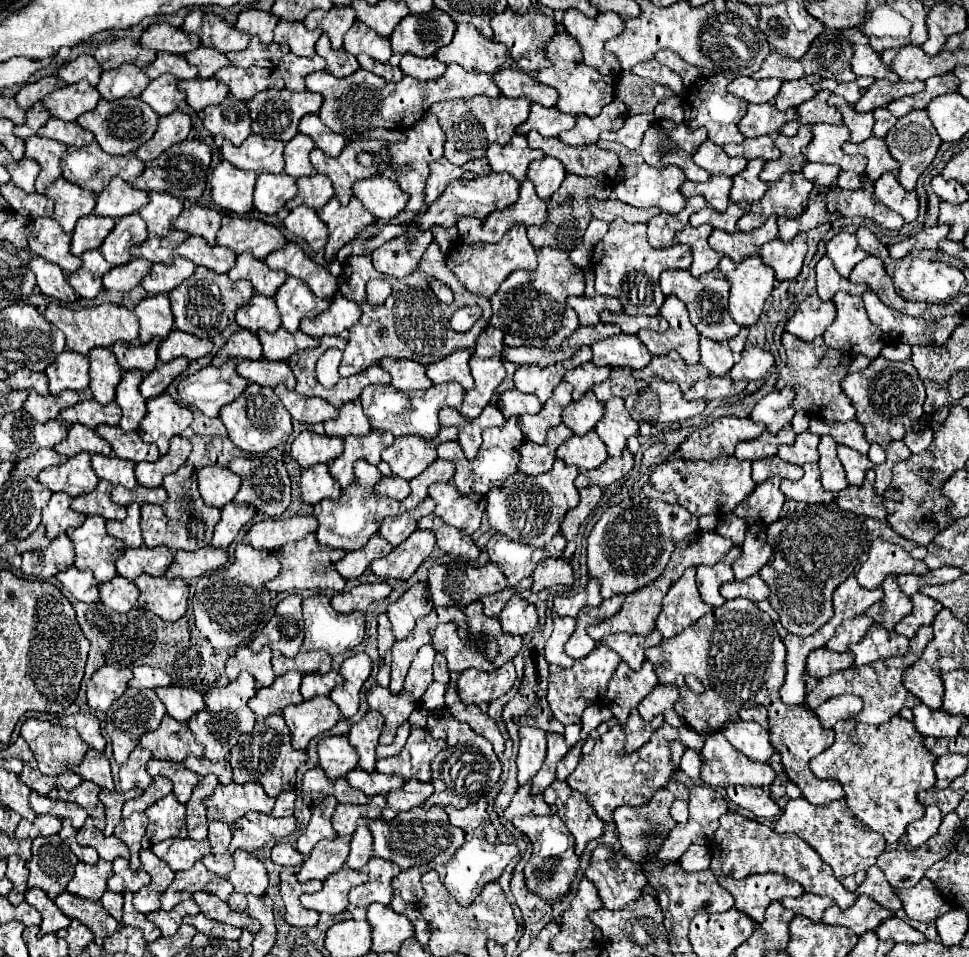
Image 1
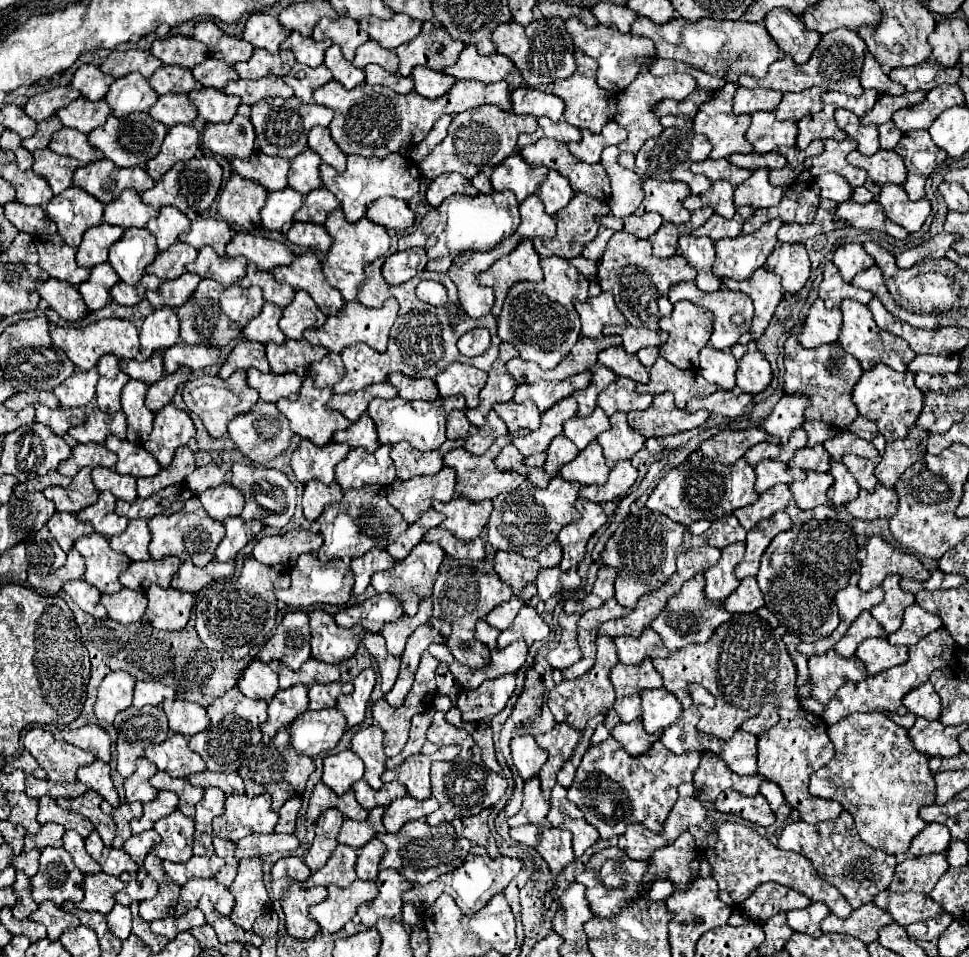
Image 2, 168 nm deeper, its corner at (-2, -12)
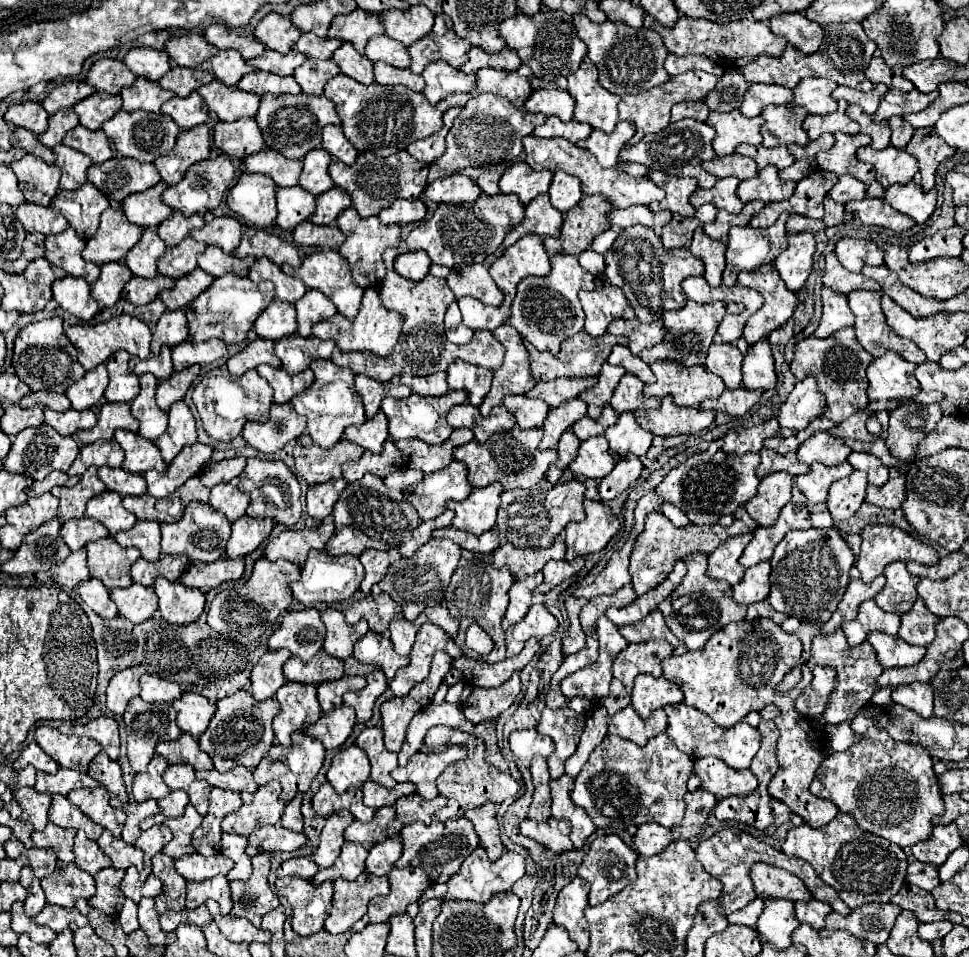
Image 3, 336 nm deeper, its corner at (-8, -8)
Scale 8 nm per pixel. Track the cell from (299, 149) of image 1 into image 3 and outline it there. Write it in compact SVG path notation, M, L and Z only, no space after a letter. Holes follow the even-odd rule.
M315 148L315 150L307 152L307 156L303 160L303 172L299 176L299 186L309 190L315 196L329 190L333 186L333 180L327 172L329 162L331 162L331 156L323 148Z

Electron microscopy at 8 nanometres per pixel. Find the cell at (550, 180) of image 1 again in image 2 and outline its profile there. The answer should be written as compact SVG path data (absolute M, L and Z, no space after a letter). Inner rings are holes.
M549 170L547 180L539 186L537 192L545 204L545 212L549 216L555 216L561 208L565 208L569 204L569 200L573 198L573 190L569 180L565 180L559 172Z

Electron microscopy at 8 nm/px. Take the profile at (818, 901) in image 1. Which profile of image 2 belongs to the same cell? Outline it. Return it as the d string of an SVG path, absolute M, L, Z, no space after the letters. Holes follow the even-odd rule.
M813 902L803 910L791 910L787 914L787 924L795 930L795 932L803 932L803 934L811 934L815 938L819 938L821 932L821 920L827 918L831 912L823 902Z

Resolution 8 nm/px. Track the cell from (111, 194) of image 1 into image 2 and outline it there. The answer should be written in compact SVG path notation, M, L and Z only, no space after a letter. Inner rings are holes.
M125 190L117 200L109 202L105 206L103 222L121 226L121 228L133 228L133 226L147 226L151 218L157 216L155 206L147 206L141 200L141 194L137 190Z

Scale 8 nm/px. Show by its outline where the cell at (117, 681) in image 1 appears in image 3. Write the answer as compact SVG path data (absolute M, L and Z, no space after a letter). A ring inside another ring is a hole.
M135 666L119 670L107 686L107 710L111 710L115 716L121 716L127 708L127 702L139 696L139 678L143 674L143 668Z

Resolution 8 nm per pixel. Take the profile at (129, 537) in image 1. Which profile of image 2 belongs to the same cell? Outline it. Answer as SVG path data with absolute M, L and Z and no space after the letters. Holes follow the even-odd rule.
M137 518L137 520L131 520L127 530L119 536L113 536L111 540L111 548L129 556L131 560L149 560L149 542L151 542L151 532L149 532L149 526L147 526L147 520L145 518Z

